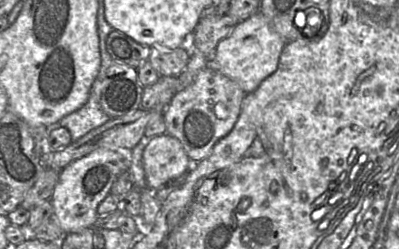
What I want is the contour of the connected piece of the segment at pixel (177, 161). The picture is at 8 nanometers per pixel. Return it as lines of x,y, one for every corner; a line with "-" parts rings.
168,133
146,139
142,161
147,187
153,191
186,176
193,165
181,142

